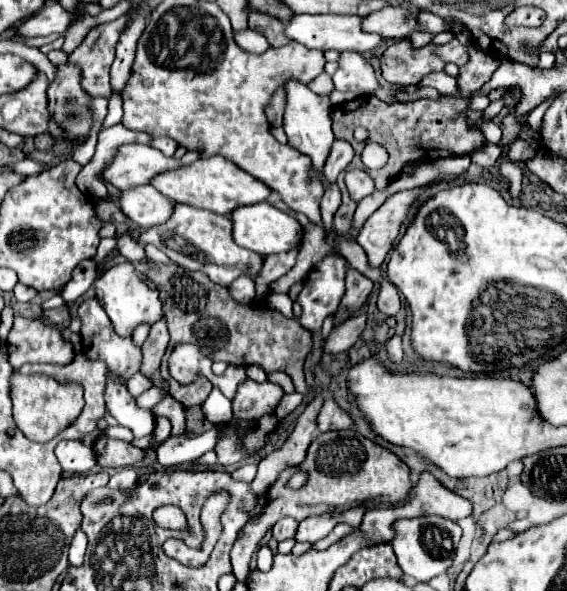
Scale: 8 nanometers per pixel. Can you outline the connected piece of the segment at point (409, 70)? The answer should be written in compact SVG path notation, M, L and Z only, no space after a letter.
M404 39L404 41L396 41L394 45L390 45L384 55L380 57L380 67L382 67L382 75L388 83L392 85L418 85L420 79L432 71L442 71L446 63L456 63L458 67L462 67L464 63L468 63L468 45L462 45L458 39L452 39L450 43L446 45L426 45L424 49L418 49L414 51L410 41Z

